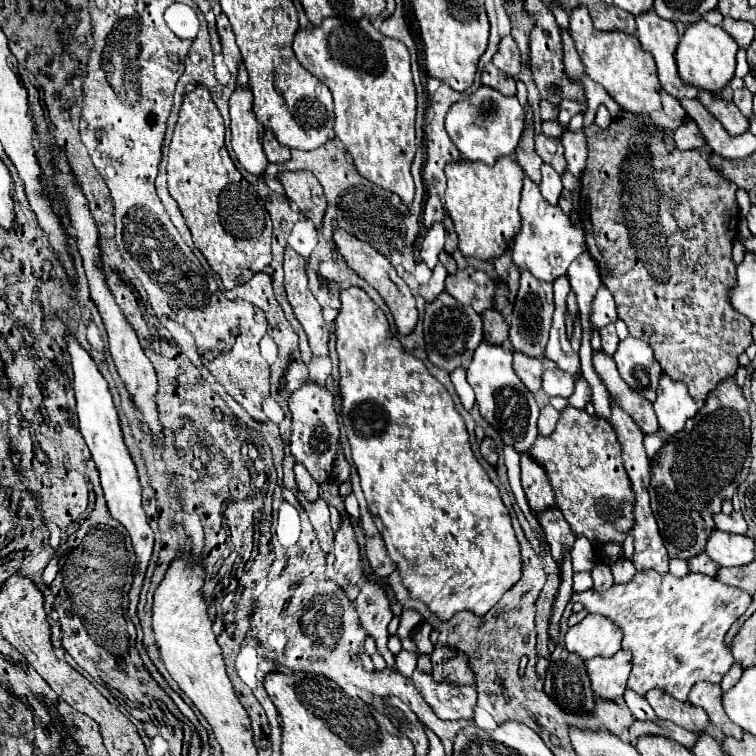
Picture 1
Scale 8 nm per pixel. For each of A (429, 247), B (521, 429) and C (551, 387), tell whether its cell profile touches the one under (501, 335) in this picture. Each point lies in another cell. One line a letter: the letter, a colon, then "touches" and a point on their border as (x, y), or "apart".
A: apart
B: touches (493, 344)
C: apart

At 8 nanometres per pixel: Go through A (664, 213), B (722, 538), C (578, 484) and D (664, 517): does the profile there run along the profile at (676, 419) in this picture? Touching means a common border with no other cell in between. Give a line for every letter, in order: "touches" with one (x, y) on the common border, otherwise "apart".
A: touches (685, 385)
B: apart
C: apart
D: touches (685, 423)

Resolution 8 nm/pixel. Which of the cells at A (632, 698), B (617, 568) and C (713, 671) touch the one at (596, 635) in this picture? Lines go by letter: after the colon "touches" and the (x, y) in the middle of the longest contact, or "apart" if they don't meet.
A: apart
B: apart
C: touches (612, 622)

